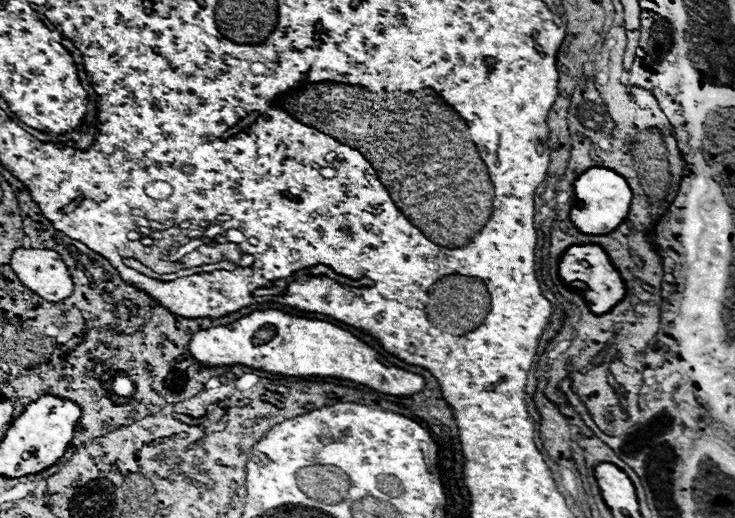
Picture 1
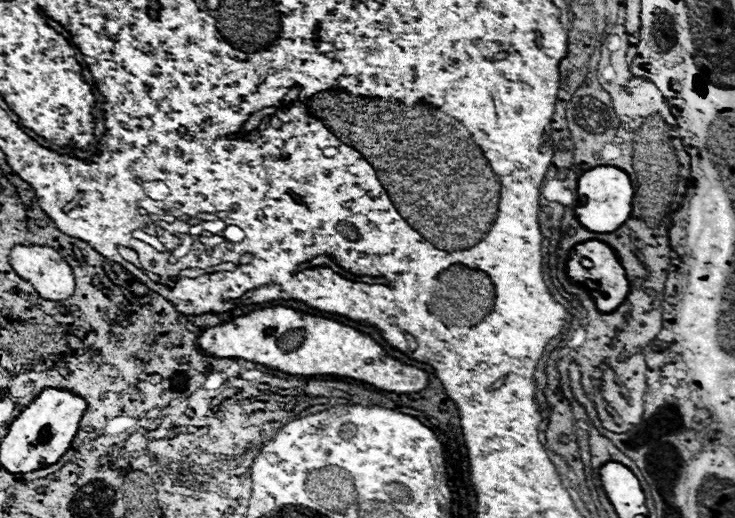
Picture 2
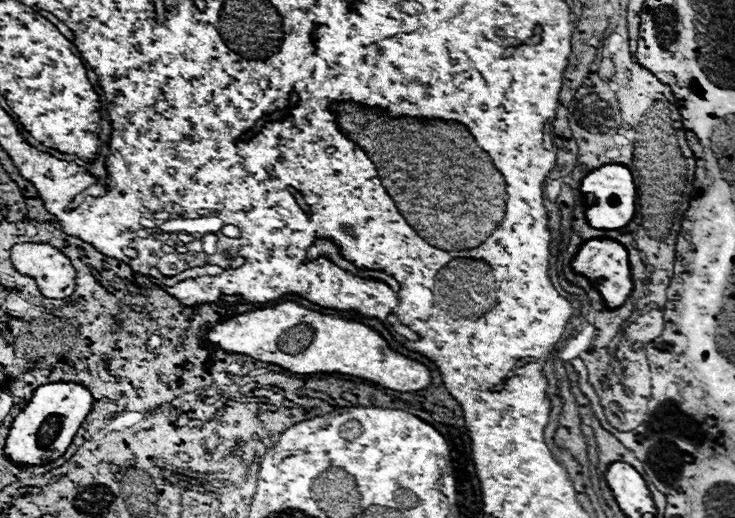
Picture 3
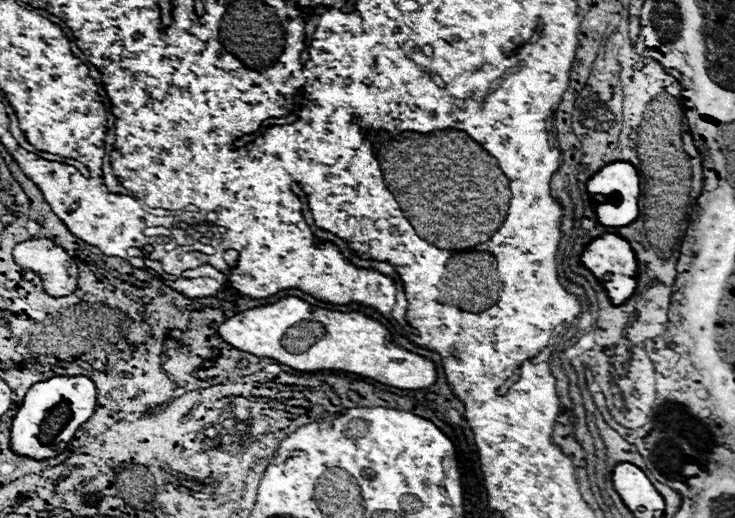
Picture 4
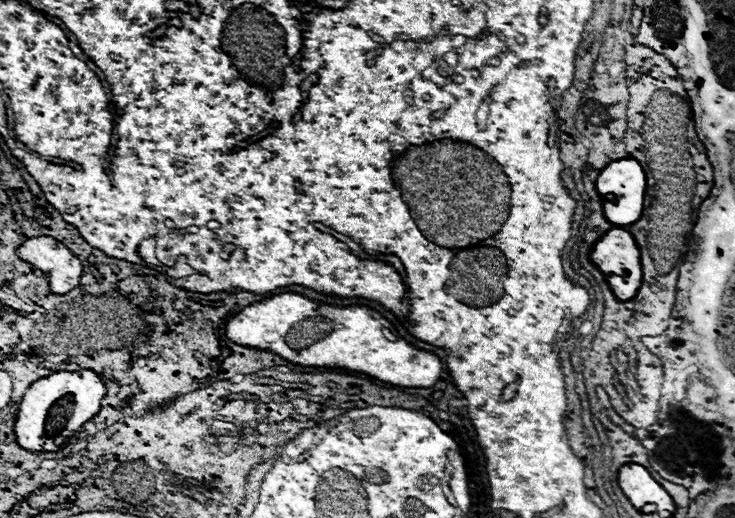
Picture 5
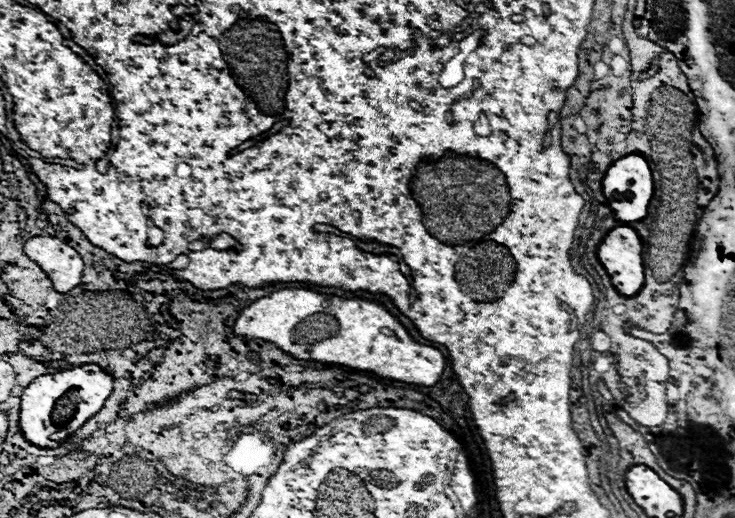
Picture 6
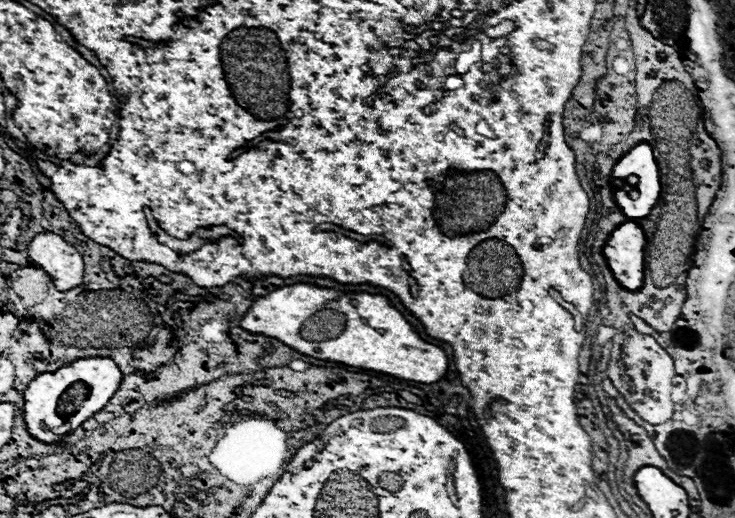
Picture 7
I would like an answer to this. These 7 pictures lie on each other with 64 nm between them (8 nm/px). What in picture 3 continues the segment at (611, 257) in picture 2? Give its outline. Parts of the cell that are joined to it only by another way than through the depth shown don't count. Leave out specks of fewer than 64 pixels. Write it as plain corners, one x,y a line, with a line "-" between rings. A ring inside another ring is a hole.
592,238
588,242
584,242
574,260
572,260
572,270
574,274
582,274
584,278
592,280
596,284
596,290
600,292
602,300
604,300
604,306
606,308
616,308
616,306
622,306
634,284
630,280
630,266
628,266
628,254
624,250
622,244
616,244
614,240
604,240
604,238

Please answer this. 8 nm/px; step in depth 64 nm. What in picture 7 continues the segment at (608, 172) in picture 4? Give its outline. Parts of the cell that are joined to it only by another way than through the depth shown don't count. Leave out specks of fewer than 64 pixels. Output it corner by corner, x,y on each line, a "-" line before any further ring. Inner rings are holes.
638,144
628,154
624,154
612,168
610,184
612,184
614,200
628,220
638,220
648,216
648,212
654,208
660,196
660,172
658,172
658,164
652,156
650,146

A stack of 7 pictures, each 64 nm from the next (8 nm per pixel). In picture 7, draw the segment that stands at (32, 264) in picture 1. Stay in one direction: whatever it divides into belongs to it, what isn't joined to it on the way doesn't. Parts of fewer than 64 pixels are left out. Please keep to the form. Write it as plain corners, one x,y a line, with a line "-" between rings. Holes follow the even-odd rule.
46,232
28,242
28,256
52,278
56,290
66,292
82,284
82,256
62,236

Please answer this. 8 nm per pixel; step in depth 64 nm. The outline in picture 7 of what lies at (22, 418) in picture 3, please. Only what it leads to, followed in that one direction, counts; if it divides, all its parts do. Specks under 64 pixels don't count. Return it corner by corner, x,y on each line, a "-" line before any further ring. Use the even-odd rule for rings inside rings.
80,358
56,372
38,374
24,390
24,422
28,432
44,444
56,444
56,438
70,434
86,418
100,412
120,382
122,372
110,358

